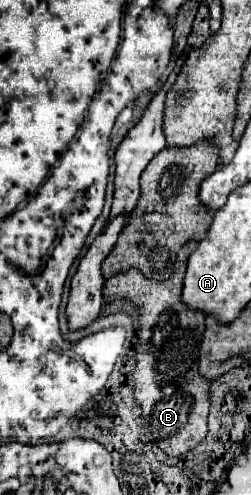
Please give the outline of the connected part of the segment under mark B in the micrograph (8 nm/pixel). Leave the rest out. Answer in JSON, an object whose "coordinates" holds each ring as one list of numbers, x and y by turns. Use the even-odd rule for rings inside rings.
{"coordinates":[[189,241,179,249,175,271,171,279,159,283,147,279,139,269,127,269,105,281,105,299,127,297,139,305,141,333,137,345,137,367,135,379,135,401,143,409,145,439,155,443,167,455,183,455,199,445,207,435,207,413,209,413,209,387,211,381,199,375,199,343,205,331,205,311,187,307,181,301,183,275,189,253,197,247,197,241]]}

